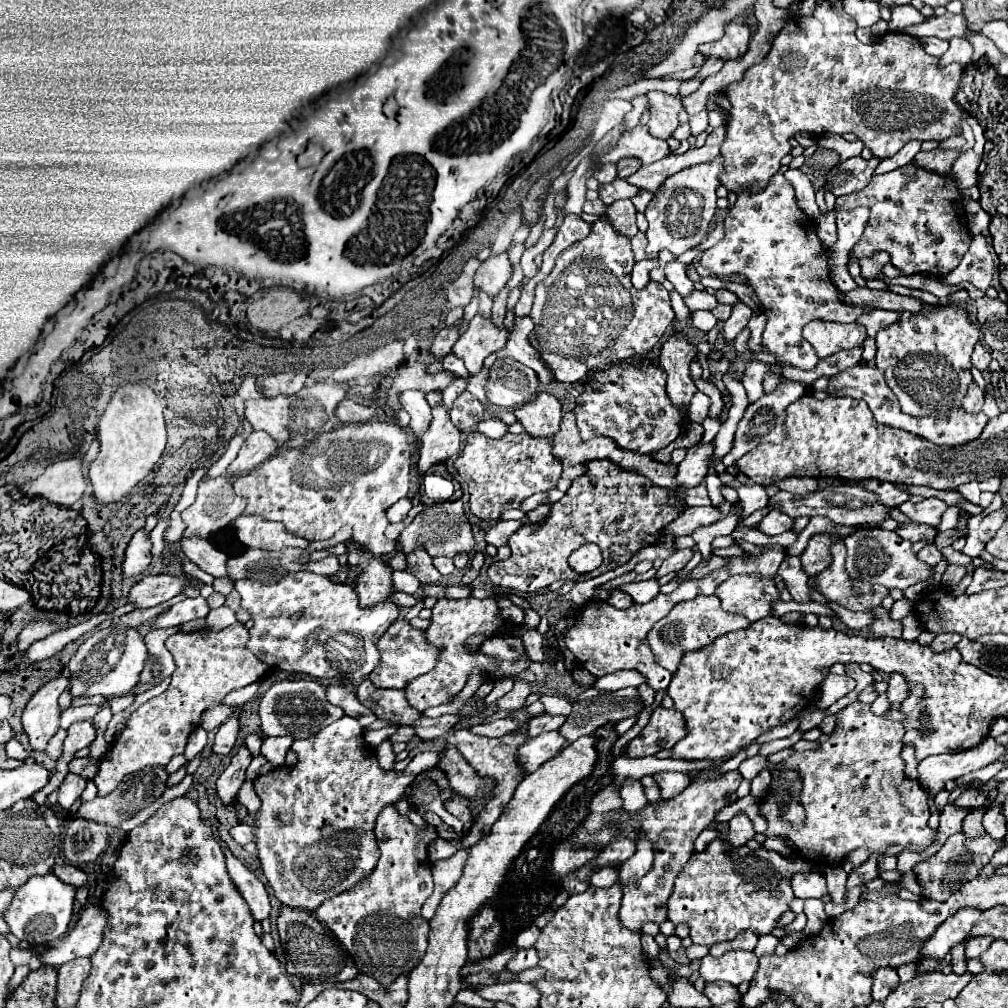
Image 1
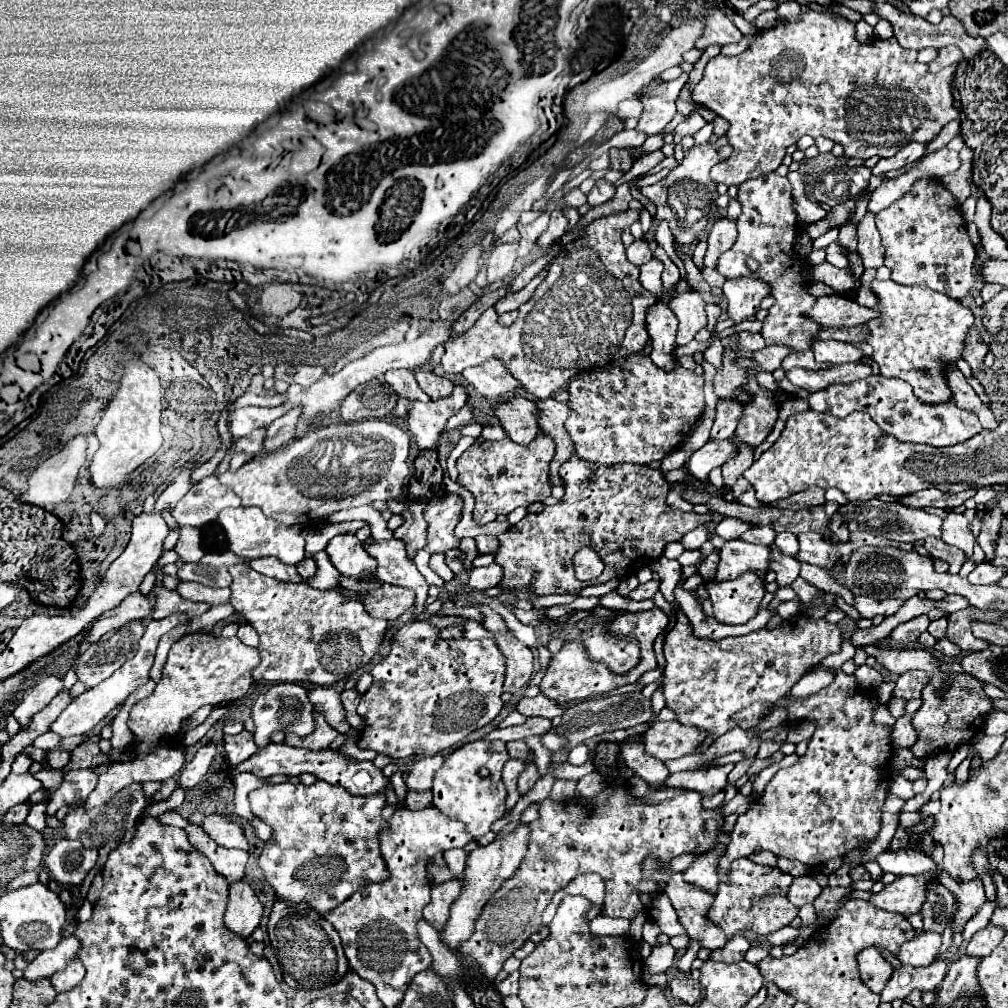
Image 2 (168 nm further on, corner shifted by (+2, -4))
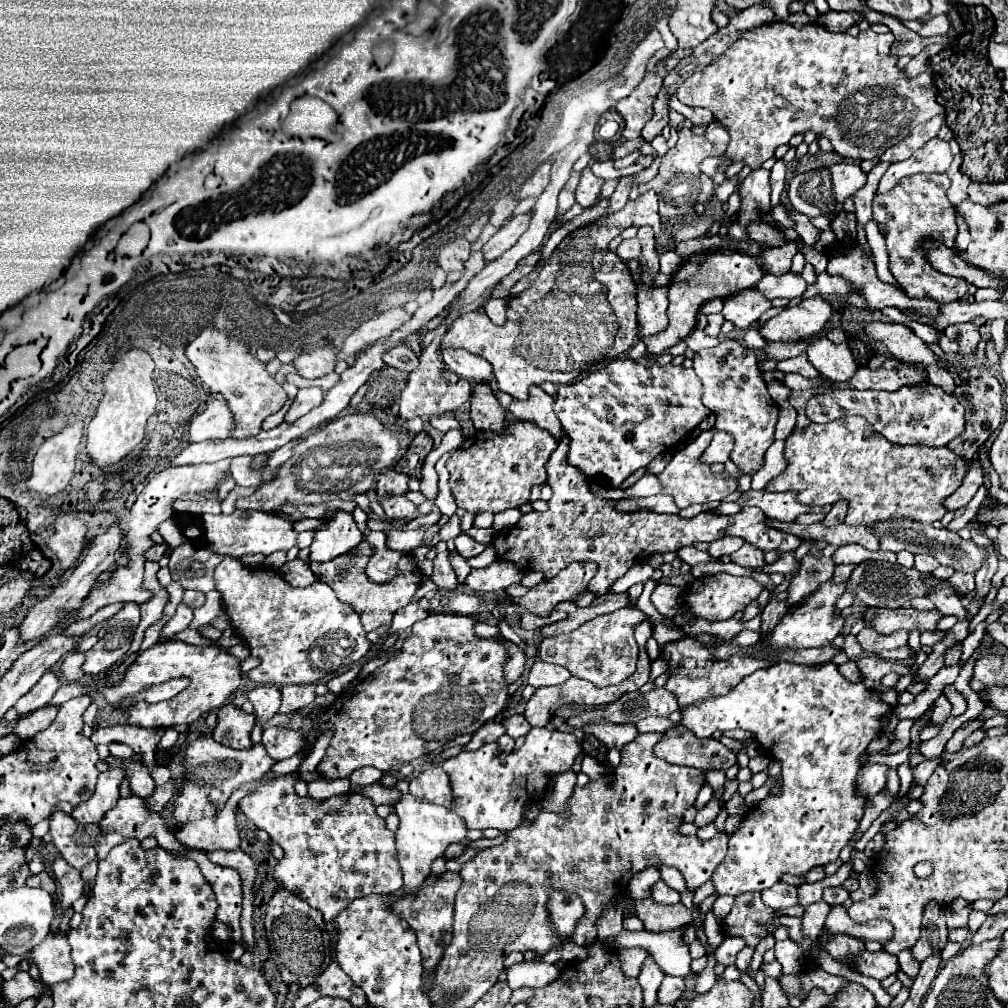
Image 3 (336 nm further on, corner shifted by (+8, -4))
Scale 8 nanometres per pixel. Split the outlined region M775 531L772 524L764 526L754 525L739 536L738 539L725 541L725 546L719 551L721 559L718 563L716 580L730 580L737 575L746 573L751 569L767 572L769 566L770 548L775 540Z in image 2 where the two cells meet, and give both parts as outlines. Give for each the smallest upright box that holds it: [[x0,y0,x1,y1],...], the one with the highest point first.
[[738,524,775,547],[715,539,769,580]]

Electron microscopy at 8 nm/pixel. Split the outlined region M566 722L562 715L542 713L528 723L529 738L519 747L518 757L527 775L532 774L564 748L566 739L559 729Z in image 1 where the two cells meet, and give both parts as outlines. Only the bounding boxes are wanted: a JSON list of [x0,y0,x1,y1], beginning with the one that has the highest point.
[[528,713,566,738],[518,731,566,775]]

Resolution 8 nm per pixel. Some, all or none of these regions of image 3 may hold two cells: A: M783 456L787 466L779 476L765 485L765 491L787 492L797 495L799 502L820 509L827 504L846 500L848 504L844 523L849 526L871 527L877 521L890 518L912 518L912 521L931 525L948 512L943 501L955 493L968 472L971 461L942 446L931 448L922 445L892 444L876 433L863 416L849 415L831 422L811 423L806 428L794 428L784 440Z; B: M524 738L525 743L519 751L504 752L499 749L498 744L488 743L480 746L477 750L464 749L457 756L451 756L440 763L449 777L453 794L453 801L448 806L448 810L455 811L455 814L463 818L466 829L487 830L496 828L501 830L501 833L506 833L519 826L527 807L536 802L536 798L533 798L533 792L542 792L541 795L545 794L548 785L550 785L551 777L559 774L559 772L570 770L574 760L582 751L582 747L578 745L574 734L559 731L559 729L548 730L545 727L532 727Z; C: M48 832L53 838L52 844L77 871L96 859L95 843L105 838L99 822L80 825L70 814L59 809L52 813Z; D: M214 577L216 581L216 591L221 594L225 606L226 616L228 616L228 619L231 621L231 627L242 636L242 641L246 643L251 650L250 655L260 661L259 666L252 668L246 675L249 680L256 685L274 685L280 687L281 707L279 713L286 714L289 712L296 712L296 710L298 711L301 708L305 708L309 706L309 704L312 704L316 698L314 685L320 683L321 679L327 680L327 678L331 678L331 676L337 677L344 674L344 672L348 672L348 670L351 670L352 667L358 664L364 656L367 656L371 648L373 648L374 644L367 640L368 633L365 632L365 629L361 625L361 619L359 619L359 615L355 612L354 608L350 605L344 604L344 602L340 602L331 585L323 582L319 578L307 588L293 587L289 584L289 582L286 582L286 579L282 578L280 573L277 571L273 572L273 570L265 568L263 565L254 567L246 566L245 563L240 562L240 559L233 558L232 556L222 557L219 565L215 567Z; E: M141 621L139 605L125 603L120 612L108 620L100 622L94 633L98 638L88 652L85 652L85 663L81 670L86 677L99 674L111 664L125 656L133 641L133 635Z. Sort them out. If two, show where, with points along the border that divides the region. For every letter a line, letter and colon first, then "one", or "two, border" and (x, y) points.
A: one
B: one
C: one
D: two, border (313, 685), (288, 684), (280, 687)
E: one

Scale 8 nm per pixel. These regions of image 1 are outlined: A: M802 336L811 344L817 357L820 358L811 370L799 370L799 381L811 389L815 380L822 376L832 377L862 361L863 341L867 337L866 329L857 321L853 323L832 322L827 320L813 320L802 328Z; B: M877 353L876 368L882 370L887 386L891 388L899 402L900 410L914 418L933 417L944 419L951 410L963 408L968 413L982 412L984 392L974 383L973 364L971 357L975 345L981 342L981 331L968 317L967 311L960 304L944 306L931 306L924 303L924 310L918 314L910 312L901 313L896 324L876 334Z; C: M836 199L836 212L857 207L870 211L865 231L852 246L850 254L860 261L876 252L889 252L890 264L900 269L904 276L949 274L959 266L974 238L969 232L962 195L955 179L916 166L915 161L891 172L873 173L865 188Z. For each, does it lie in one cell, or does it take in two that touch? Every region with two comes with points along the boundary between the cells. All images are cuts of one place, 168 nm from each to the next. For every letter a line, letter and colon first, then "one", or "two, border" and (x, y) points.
A: two, border (860, 346), (856, 345), (843, 349), (820, 359)
B: two, border (973, 383), (969, 386), (961, 400), (962, 406)
C: one

